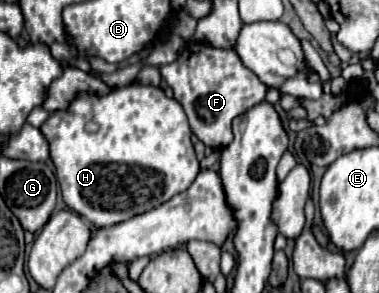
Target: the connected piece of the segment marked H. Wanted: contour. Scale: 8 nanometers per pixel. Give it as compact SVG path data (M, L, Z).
M132 82L122 88L112 88L104 96L94 92L78 92L68 108L54 110L40 130L48 140L50 158L56 166L56 176L66 206L100 228L124 222L164 204L174 194L184 192L200 172L190 140L192 130L184 108L178 100L168 98L156 86Z

